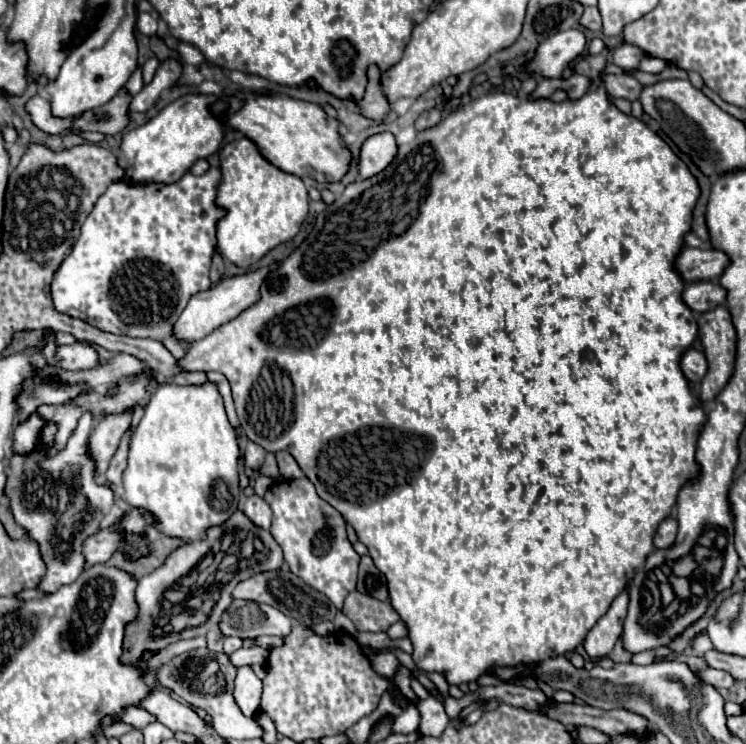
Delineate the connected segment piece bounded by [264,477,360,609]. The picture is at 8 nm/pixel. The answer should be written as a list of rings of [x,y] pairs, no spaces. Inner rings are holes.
[[[302,477],[284,483],[274,483],[266,495],[274,511],[270,533],[284,551],[284,561],[290,565],[290,571],[310,583],[316,591],[322,591],[338,609],[342,609],[344,597],[356,589],[356,573],[360,555],[352,549],[346,537],[344,517],[318,497],[314,485]]]

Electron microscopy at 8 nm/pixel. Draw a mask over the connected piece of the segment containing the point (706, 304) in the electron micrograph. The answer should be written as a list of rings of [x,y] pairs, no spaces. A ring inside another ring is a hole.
[[[714,281],[688,283],[682,291],[682,301],[696,313],[712,311],[714,307],[722,305],[724,299],[726,299],[726,291]]]

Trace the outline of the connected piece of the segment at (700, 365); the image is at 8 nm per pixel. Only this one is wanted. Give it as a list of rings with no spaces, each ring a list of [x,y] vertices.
[[[686,349],[686,351],[682,353],[680,367],[682,367],[682,373],[686,375],[688,381],[698,383],[698,381],[704,377],[704,373],[706,373],[706,357],[704,357],[702,351]]]

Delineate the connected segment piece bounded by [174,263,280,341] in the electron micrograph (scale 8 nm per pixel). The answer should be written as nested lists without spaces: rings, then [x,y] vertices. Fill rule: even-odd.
[[[272,263],[270,267],[262,267],[262,269],[244,273],[244,275],[236,275],[236,277],[230,277],[230,279],[222,279],[216,287],[194,295],[190,299],[188,307],[184,309],[184,313],[180,315],[176,327],[174,327],[176,335],[180,339],[186,339],[186,341],[198,341],[198,339],[210,335],[210,331],[222,327],[230,319],[238,317],[244,309],[252,307],[260,299],[260,285],[262,285],[262,281],[268,277],[268,273],[272,273],[274,269],[278,269],[278,265],[280,263]]]

